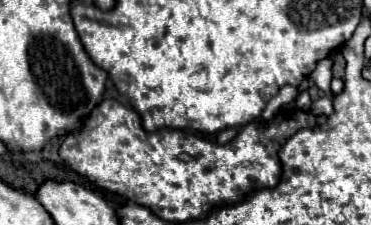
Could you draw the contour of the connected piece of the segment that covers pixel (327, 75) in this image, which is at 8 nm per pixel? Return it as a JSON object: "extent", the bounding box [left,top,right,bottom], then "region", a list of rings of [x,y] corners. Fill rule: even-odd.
{"extent":[311,51,335,95],"region":[[[331,51],[327,57],[323,57],[323,59],[317,63],[315,71],[311,73],[311,77],[315,79],[315,85],[317,85],[321,91],[325,91],[327,95],[331,93],[329,83],[331,83],[331,79],[333,79],[333,71],[331,71],[331,67],[333,67],[333,55],[335,55],[335,51]]]}

